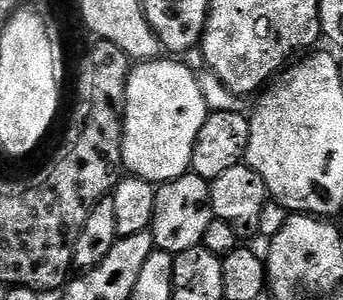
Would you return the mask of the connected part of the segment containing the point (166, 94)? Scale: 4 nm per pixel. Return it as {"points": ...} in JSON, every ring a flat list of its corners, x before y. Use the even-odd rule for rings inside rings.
{"points":[[162,56,157,60,148,62,138,62,131,65,130,74,126,77,126,107,122,113,122,165,127,175,143,178,146,182,161,184,163,182,171,182,180,176,184,176,190,170,190,161,192,160,192,148,196,144,196,136,200,136,200,128,204,128,208,117,208,109,206,110,206,94,202,91,202,86,198,83,198,78,182,63,182,60,171,60,169,57]]}

